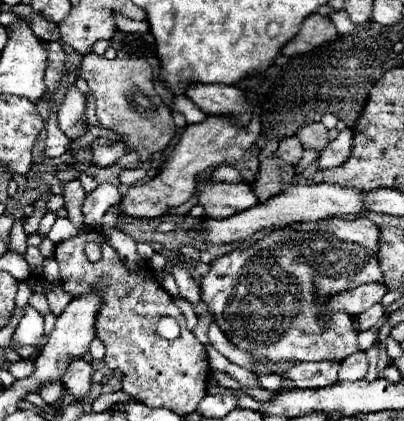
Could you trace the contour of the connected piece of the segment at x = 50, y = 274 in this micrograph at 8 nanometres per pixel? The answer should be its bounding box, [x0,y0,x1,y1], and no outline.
[42,258,61,283]

